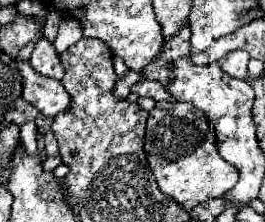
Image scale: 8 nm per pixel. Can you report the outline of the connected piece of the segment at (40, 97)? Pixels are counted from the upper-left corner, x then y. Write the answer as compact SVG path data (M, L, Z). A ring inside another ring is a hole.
M18 62L18 72L22 74L24 86L22 86L22 98L36 106L44 116L56 116L58 112L64 112L70 106L70 96L62 88L58 80L46 78L38 74L30 62Z

